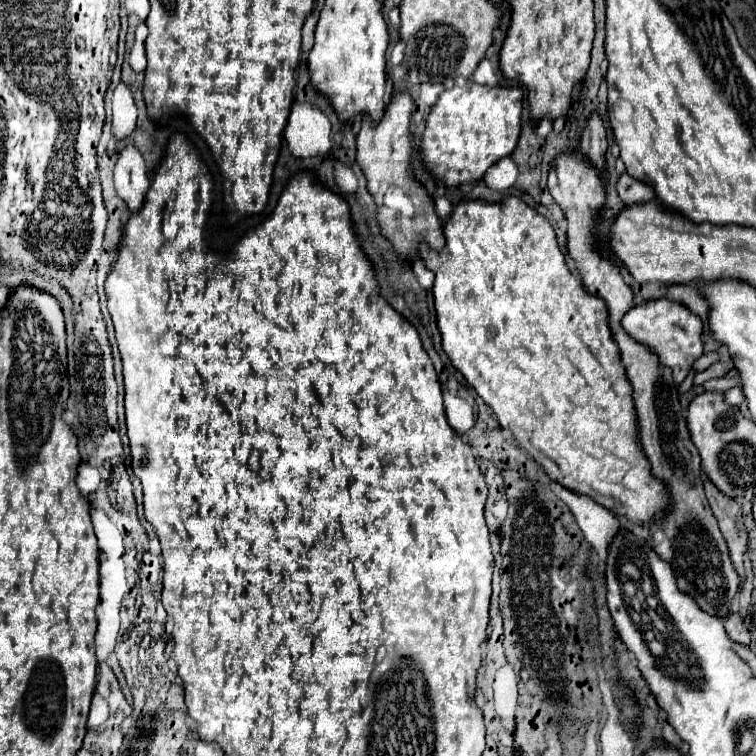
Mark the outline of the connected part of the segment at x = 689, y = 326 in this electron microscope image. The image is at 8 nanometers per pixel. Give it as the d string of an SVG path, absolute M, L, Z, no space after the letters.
M656 299L644 305L636 305L624 315L622 327L634 341L644 343L658 353L662 365L672 369L676 383L684 381L684 377L692 369L692 363L702 355L702 321L698 315L690 313L682 303Z

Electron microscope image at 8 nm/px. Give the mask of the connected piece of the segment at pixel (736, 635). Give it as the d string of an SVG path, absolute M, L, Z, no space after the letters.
M730 613L728 617L726 617L726 633L728 633L728 637L732 639L732 641L736 641L736 643L742 643L742 645L750 645L750 633L748 633L748 629L744 627L744 621L742 621L742 617L740 615L736 615L736 613Z

